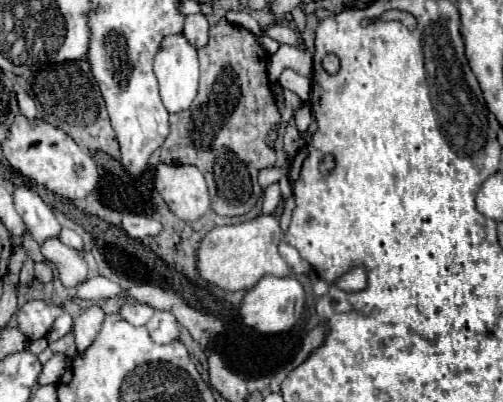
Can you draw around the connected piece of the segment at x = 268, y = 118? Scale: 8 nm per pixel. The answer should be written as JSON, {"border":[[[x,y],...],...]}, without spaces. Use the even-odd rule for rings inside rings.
{"border":[[[221,18],[209,30],[209,42],[207,46],[201,48],[199,62],[201,62],[199,94],[193,100],[193,106],[189,110],[169,116],[171,132],[161,146],[161,160],[165,164],[197,166],[207,180],[209,194],[211,194],[211,208],[221,216],[243,216],[257,204],[257,200],[263,194],[261,186],[257,184],[257,172],[261,168],[269,168],[275,164],[275,152],[265,144],[265,138],[271,126],[281,122],[281,116],[271,98],[269,80],[267,80],[269,54],[253,38],[249,30],[227,22],[227,18]]]}

